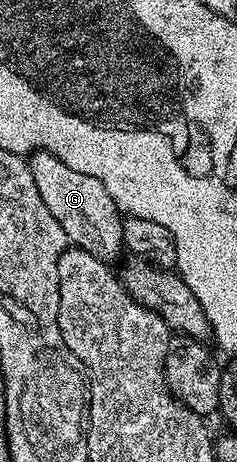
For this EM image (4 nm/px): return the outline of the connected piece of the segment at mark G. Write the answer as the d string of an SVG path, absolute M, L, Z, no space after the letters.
M43 151L33 152L28 166L42 203L46 203L50 215L62 223L62 231L66 231L69 242L75 248L95 253L101 259L111 258L111 253L121 252L124 240L119 204L110 197L106 187L94 179L94 175L82 175L80 169L66 167L62 159Z

